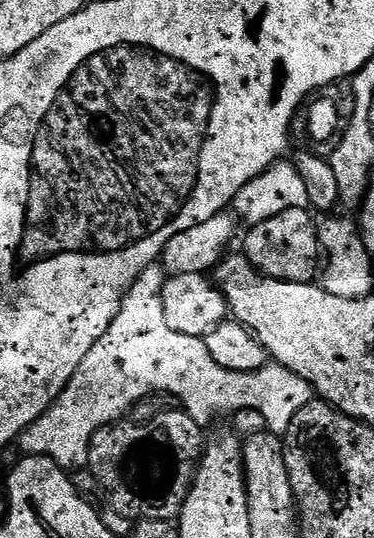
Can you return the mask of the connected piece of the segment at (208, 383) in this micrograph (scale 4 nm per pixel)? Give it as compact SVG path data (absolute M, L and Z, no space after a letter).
M154 263L139 275L139 279L129 288L129 294L121 301L119 315L111 323L109 330L87 351L87 359L79 363L79 371L71 375L71 383L67 383L65 390L57 397L57 402L49 408L39 419L32 421L19 438L21 453L30 457L50 457L56 465L66 471L78 470L88 466L89 448L95 431L104 425L112 425L124 418L125 413L136 401L149 397L152 393L174 393L183 406L184 412L191 415L203 427L208 421L216 419L220 413L234 415L241 409L254 408L263 413L268 425L268 432L283 435L291 427L291 419L307 403L314 400L312 387L302 377L295 375L290 369L276 363L266 364L263 369L256 369L254 373L236 373L227 371L215 363L207 351L204 340L191 335L179 335L179 331L171 331L167 327L167 319L163 315L163 299L161 292L167 280L167 273L160 264Z

